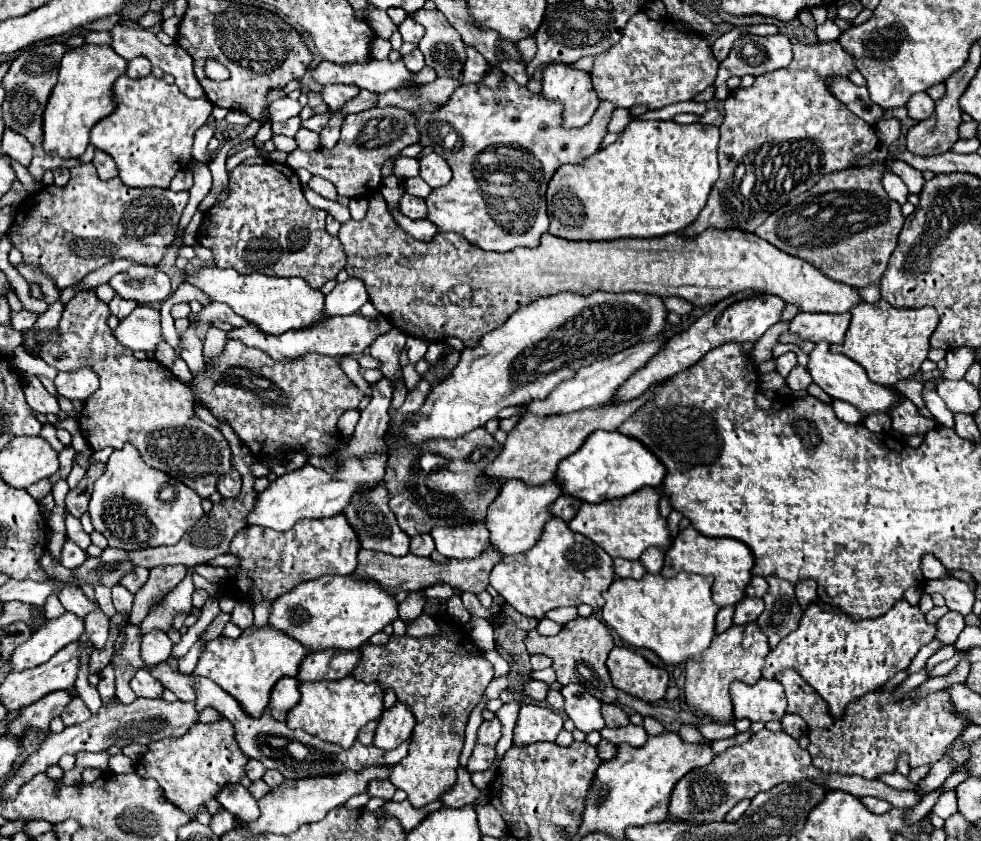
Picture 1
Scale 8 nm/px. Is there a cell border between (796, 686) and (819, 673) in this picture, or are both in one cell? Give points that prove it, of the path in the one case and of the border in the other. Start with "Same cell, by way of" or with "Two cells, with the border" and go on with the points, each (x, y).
Two cells, with the border (775, 679), (775, 676), (784, 669), (792, 668), (797, 670), (803, 677), (803, 680), (806, 680), (807, 684), (812, 686), (825, 702)

